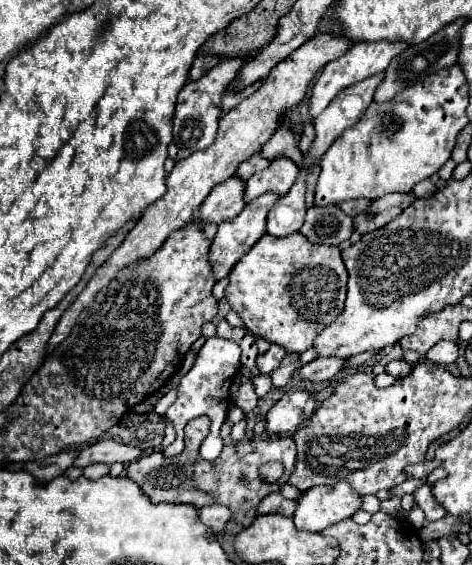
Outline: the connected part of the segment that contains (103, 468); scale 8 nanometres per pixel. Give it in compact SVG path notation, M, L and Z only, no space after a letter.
M88 465L88 467L84 469L84 477L94 481L94 479L100 479L100 477L108 475L108 471L110 471L108 465Z

